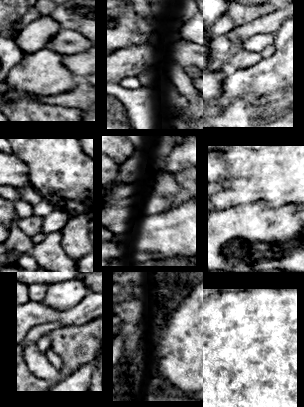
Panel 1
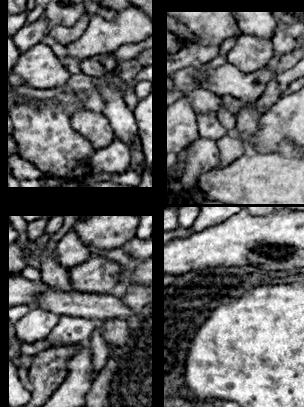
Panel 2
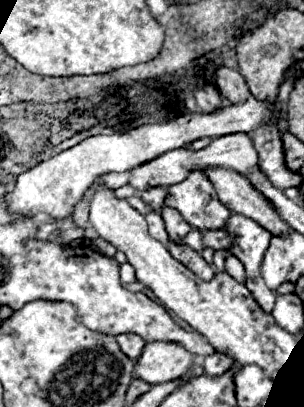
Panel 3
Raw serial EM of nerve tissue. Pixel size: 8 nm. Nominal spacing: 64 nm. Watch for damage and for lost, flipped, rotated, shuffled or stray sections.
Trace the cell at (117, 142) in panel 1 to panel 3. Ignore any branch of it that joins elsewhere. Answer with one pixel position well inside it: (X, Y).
(193, 259)

